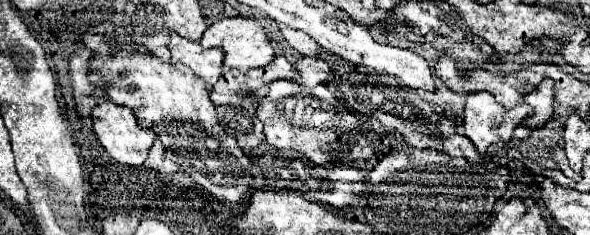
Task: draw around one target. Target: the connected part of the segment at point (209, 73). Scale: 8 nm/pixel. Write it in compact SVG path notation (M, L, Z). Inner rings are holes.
M178 33L170 35L172 63L182 63L194 71L200 79L206 81L206 87L210 89L224 71L224 53L220 49L204 49L200 43L188 41L180 37Z

